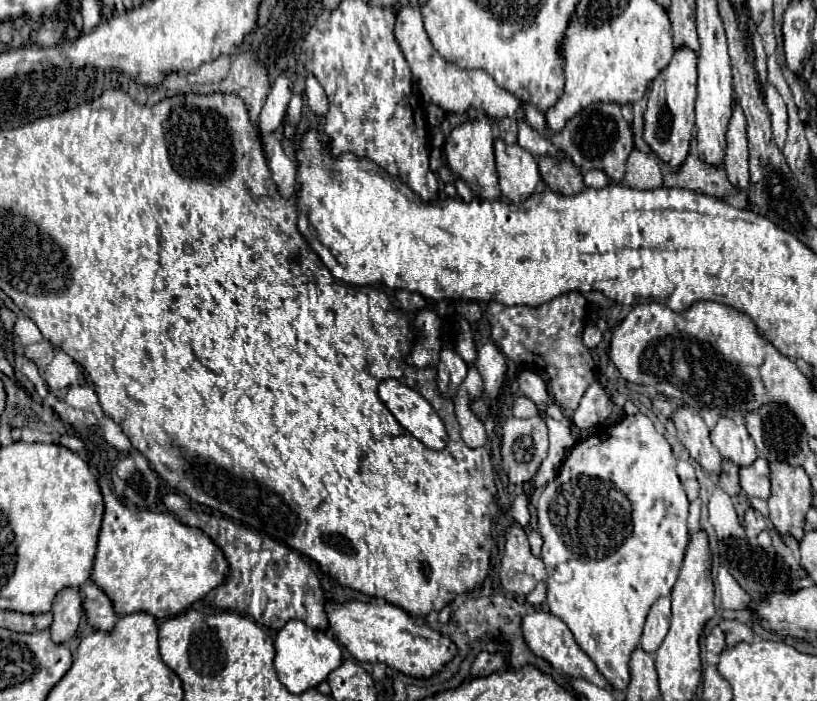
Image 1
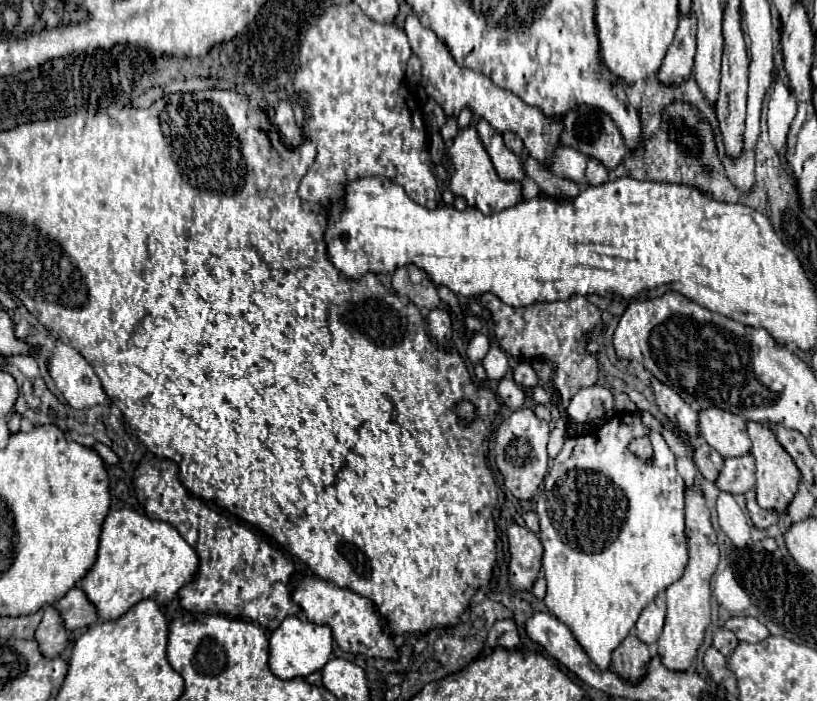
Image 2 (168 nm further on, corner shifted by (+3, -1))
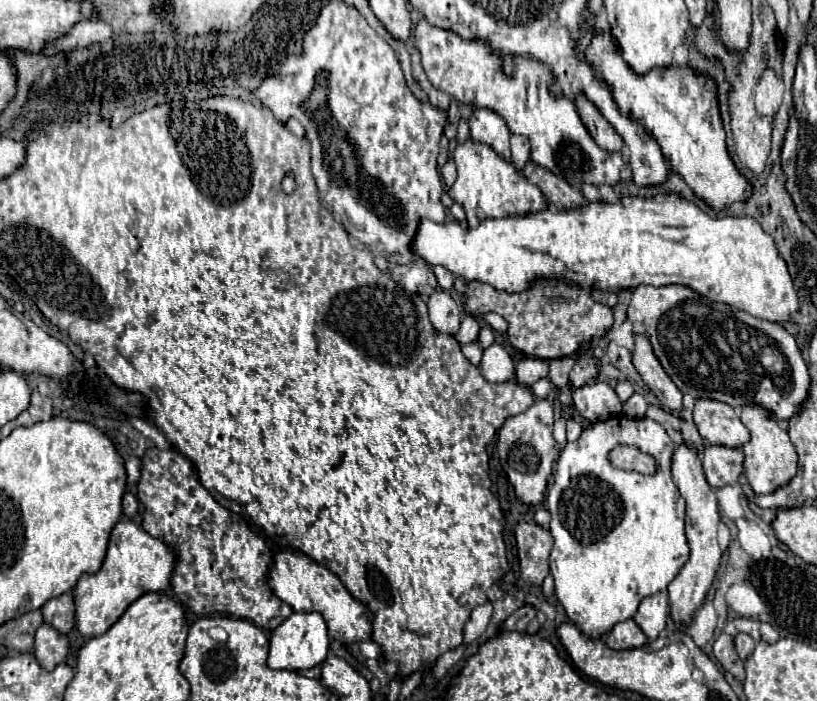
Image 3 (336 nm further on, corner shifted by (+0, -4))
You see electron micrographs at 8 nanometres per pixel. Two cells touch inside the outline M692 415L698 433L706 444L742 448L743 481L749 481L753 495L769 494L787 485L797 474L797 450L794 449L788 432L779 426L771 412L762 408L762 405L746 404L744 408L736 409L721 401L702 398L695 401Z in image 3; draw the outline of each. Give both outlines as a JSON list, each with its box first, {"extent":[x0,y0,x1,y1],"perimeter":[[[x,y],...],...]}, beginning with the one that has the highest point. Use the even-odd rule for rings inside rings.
[{"extent":[692,399,750,448],"perimeter":[[[697,399],[692,411],[693,422],[706,444],[743,448],[750,434],[742,423],[739,409],[721,401]]]},{"extent":[739,404,798,495],"perimeter":[[[746,404],[739,409],[742,423],[749,431],[749,442],[743,445],[744,454],[744,473],[743,481],[747,479],[749,485],[753,487],[753,495],[769,494],[775,489],[787,485],[798,469],[797,450],[794,449],[793,442],[790,440],[788,432],[779,426],[779,422],[772,418],[768,409],[762,405]]]}]

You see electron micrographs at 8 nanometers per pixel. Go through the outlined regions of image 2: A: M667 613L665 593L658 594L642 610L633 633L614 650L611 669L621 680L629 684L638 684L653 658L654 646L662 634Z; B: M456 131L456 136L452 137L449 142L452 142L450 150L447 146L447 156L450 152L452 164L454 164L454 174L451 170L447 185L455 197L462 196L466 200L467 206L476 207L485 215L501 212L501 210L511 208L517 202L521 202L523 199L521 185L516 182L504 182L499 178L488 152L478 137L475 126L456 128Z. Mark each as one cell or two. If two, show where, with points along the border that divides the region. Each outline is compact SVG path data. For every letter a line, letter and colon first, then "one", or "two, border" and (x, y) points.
A: two, border (632, 633), (642, 641), (651, 648)
B: one

